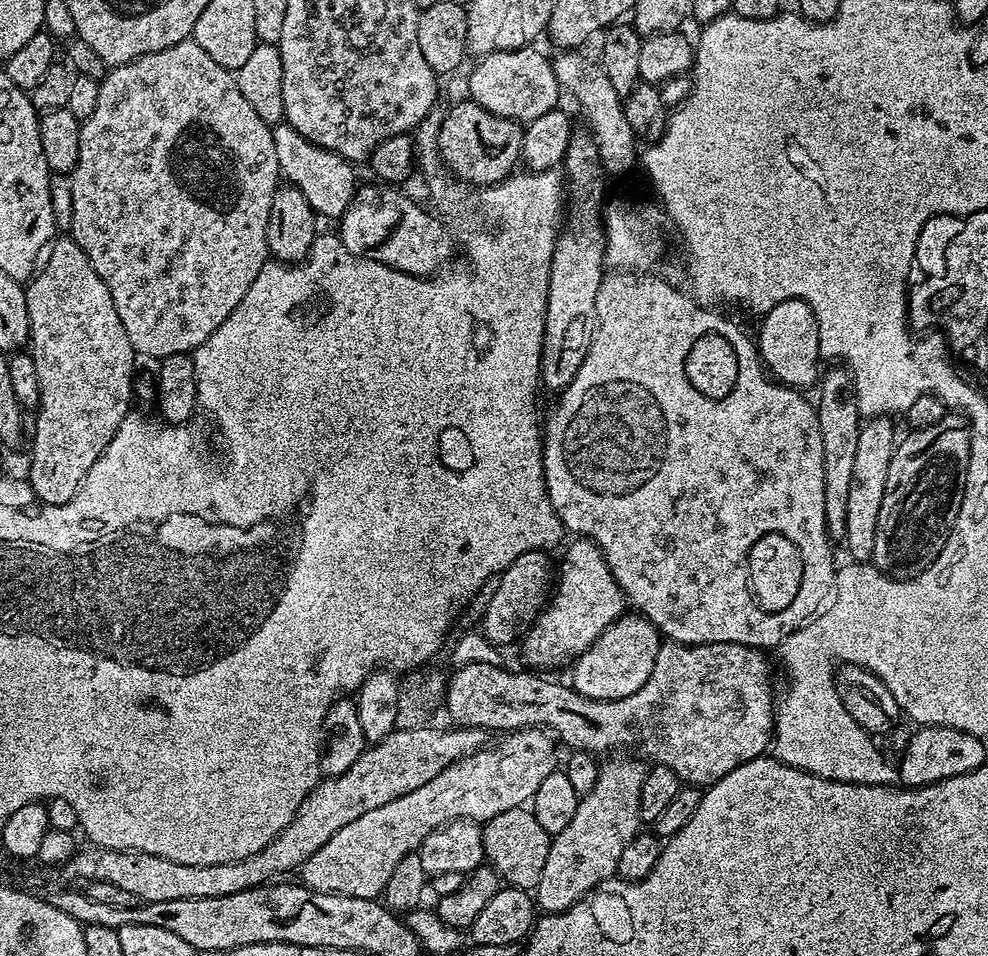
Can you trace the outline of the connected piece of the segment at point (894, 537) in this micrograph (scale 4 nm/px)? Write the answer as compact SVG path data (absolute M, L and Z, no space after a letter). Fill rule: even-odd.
M944 427L917 431L916 440L901 439L892 454L871 563L897 580L925 572L934 563L962 506L970 462L970 432L967 427Z

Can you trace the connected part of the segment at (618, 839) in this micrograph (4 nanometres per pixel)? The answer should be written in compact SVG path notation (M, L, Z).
M624 755L621 760L604 760L599 765L597 781L581 795L570 826L552 837L546 867L534 890L534 900L541 913L564 912L587 892L613 879L622 850L641 831L640 795L646 768L639 759Z

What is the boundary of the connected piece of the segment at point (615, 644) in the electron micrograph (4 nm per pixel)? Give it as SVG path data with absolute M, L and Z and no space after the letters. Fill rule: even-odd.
M628 612L620 616L616 622L602 632L602 634L591 644L591 646L581 655L577 657L573 663L571 687L584 697L591 700L621 700L629 697L628 680L632 680L632 660L628 660L628 656L632 656L632 652L624 652L624 648L636 648L636 640L632 640L632 636L640 636L640 640L644 640L644 644L640 644L640 648L648 648L648 652L652 652L652 636L660 633L653 624L643 617L640 624L636 624L637 613ZM612 684L624 684L624 688L612 688Z

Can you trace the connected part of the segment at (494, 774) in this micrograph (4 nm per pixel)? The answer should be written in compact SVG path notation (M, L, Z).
M518 728L501 735L499 739L497 744L489 743L446 766L442 774L418 786L418 790L410 790L410 794L402 794L402 798L394 798L394 802L386 802L386 806L378 806L378 810L370 810L362 814L362 818L354 818L350 826L342 826L342 830L338 830L338 834L334 834L334 838L330 838L330 842L322 846L322 850L318 850L302 865L304 887L312 888L317 894L332 892L335 896L353 896L366 898L370 902L375 901L375 896L383 897L390 874L394 872L399 860L415 853L426 834L452 820L487 822L490 818L502 814L502 810L525 807L538 790L538 786L542 786L542 778L557 771L557 741L542 728Z

